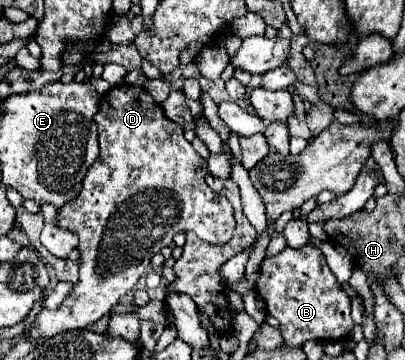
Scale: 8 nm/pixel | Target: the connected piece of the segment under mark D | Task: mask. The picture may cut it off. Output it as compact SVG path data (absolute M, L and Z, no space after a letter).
M131 84L113 86L103 94L95 122L99 128L99 160L83 178L83 192L77 196L77 200L61 208L57 216L57 224L61 228L73 230L79 236L79 282L57 310L43 308L37 314L35 324L29 328L31 338L45 338L65 330L91 328L99 318L107 316L109 310L119 304L119 300L129 290L135 288L151 258L163 246L169 246L177 232L191 230L209 244L225 244L235 228L231 204L221 194L215 194L205 182L205 176L209 174L207 160L201 158L191 142L185 140L183 126L169 120L163 106L157 104L145 88Z

